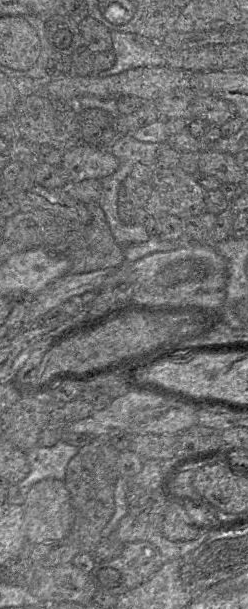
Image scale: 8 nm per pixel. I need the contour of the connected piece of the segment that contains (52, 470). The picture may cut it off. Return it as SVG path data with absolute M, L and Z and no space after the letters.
M58 441L52 447L34 446L26 452L30 472L17 486L26 495L28 490L43 479L64 481L70 459L79 452L79 447Z

